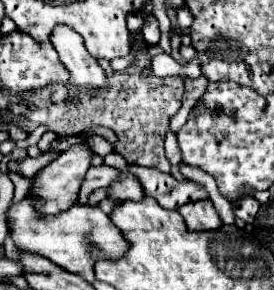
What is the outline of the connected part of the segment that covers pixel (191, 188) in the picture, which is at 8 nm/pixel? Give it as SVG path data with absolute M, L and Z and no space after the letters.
M129 165L127 171L139 177L145 197L153 197L165 209L179 209L189 201L199 201L207 197L207 191L203 185L193 181L187 181L187 183L175 181L169 173L161 173L151 167Z

